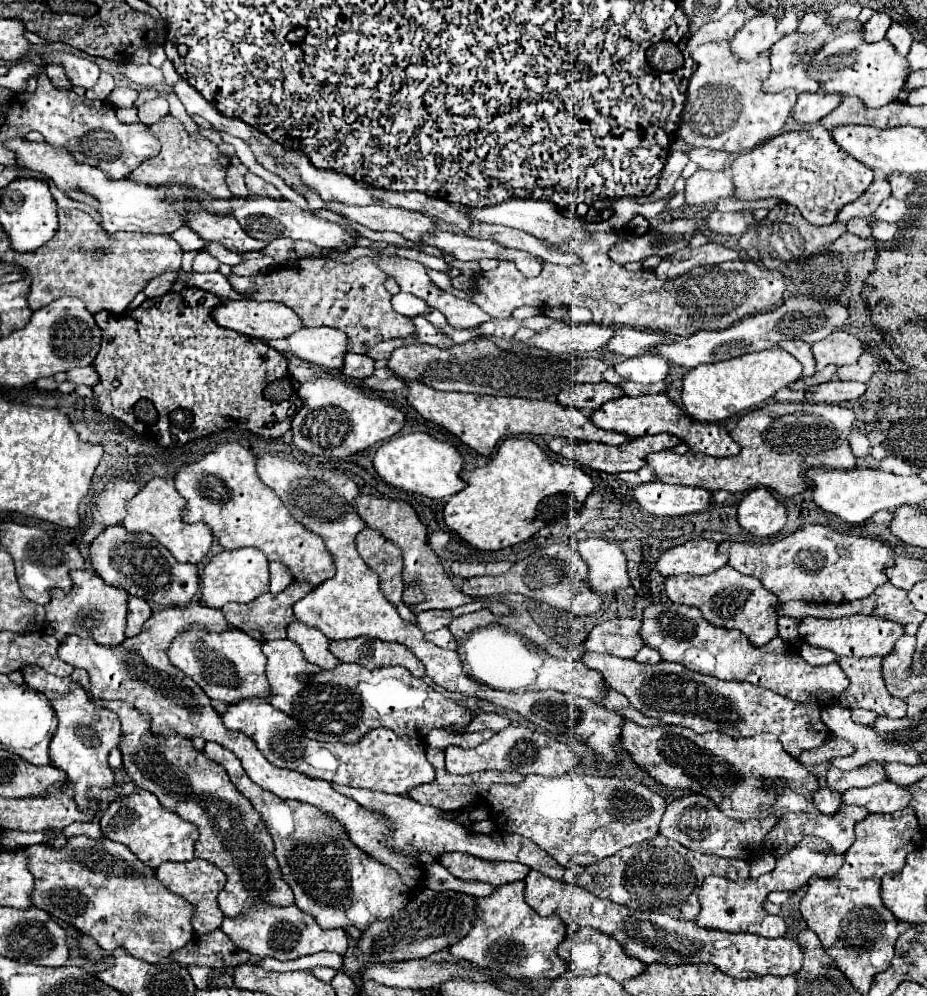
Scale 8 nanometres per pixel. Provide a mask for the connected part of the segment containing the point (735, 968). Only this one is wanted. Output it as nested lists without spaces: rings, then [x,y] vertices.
[[[529,871],[525,877],[525,901],[543,917],[559,915],[563,923],[573,921],[579,927],[593,927],[601,933],[611,935],[623,947],[623,951],[647,965],[665,963],[665,965],[685,965],[685,963],[713,963],[723,973],[735,979],[761,977],[761,975],[795,975],[803,965],[803,951],[797,941],[789,937],[765,939],[753,933],[723,933],[713,929],[701,929],[693,921],[677,921],[669,915],[651,913],[651,911],[631,911],[623,905],[617,905],[609,899],[599,899],[593,893],[585,891],[579,885],[561,883],[549,879],[539,871]]]

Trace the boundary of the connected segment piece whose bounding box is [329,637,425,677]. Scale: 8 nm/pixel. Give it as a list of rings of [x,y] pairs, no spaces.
[[[355,637],[355,639],[331,641],[329,651],[341,663],[357,663],[367,669],[401,665],[409,669],[415,677],[425,675],[425,667],[419,663],[419,659],[407,647],[397,643],[373,641],[373,637]]]

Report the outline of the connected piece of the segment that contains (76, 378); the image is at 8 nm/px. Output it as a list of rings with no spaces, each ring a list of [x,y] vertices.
[[[91,365],[83,367],[83,369],[69,371],[67,379],[73,381],[73,383],[77,383],[77,385],[89,385],[89,387],[93,387],[93,385],[99,383],[99,375],[97,375],[97,371]]]

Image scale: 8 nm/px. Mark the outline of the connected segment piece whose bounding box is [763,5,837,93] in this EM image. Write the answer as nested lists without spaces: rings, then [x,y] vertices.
[[[827,5],[827,9],[823,11],[813,11],[813,13],[807,13],[799,27],[795,31],[791,31],[789,35],[785,35],[783,39],[777,41],[777,45],[773,45],[771,49],[771,77],[763,83],[763,89],[769,91],[769,93],[777,93],[777,91],[783,91],[783,89],[789,89],[793,87],[797,93],[803,93],[803,91],[819,91],[819,83],[815,79],[811,79],[807,75],[807,67],[811,63],[811,57],[817,53],[817,49],[829,41],[833,35],[835,35],[835,27],[827,23],[827,17],[829,17],[829,11],[833,9],[833,5]]]

